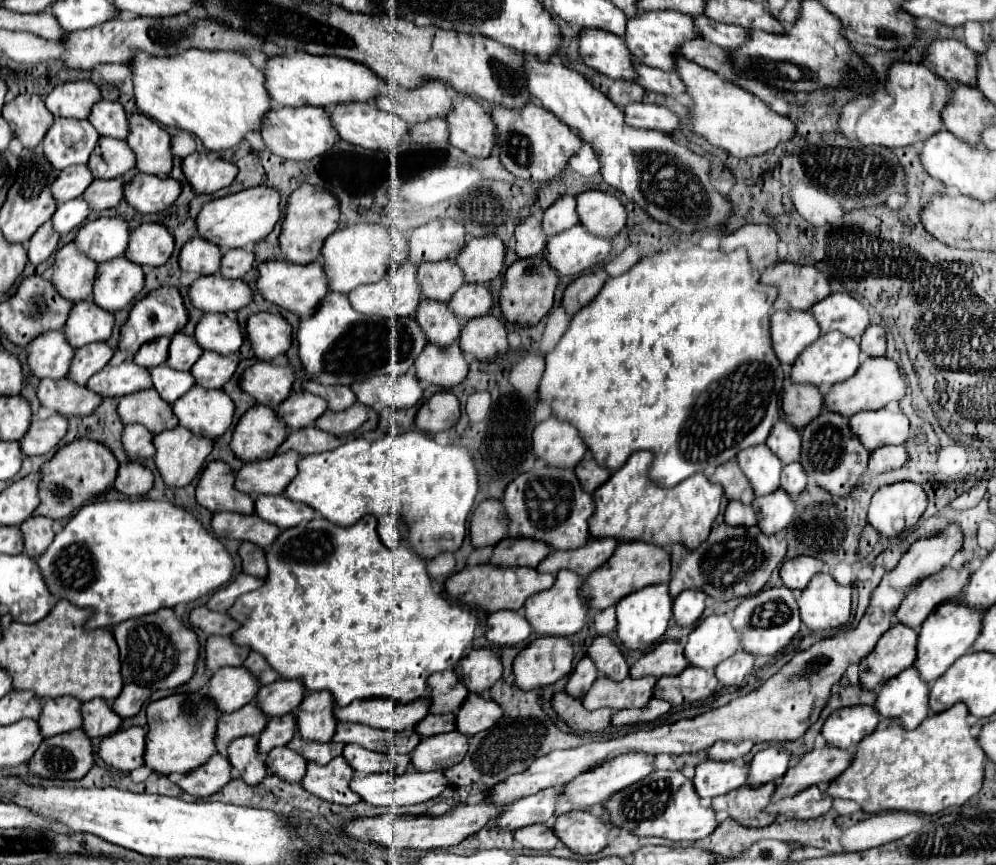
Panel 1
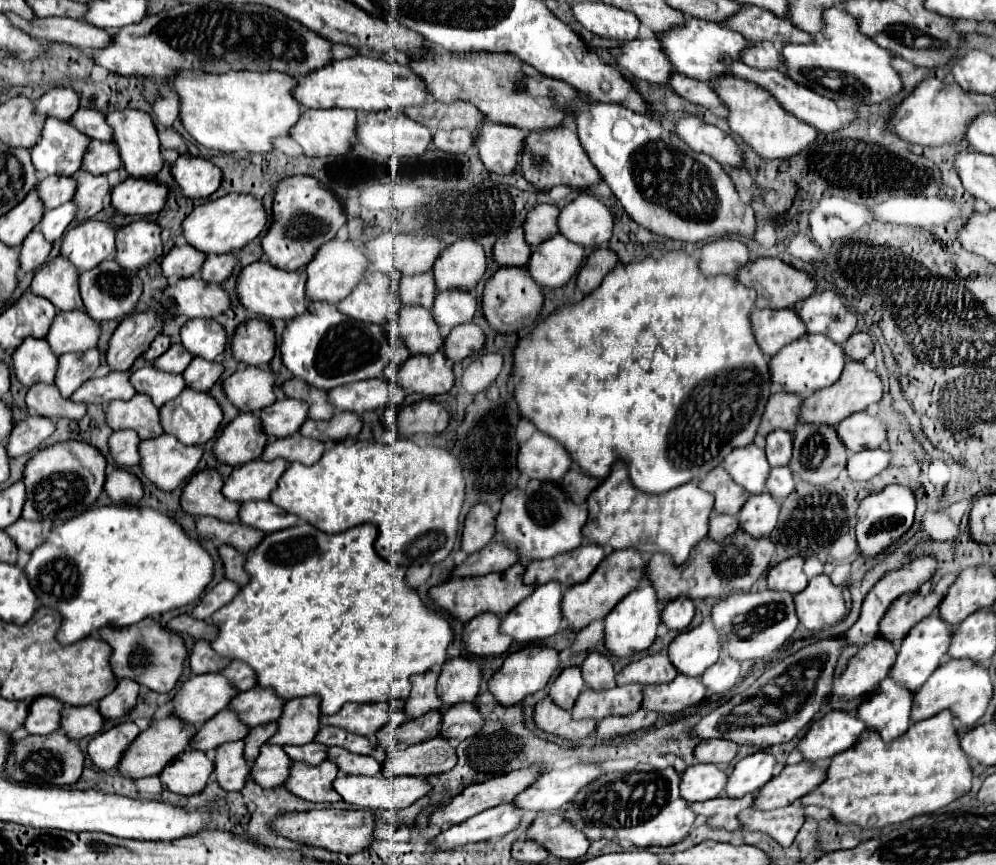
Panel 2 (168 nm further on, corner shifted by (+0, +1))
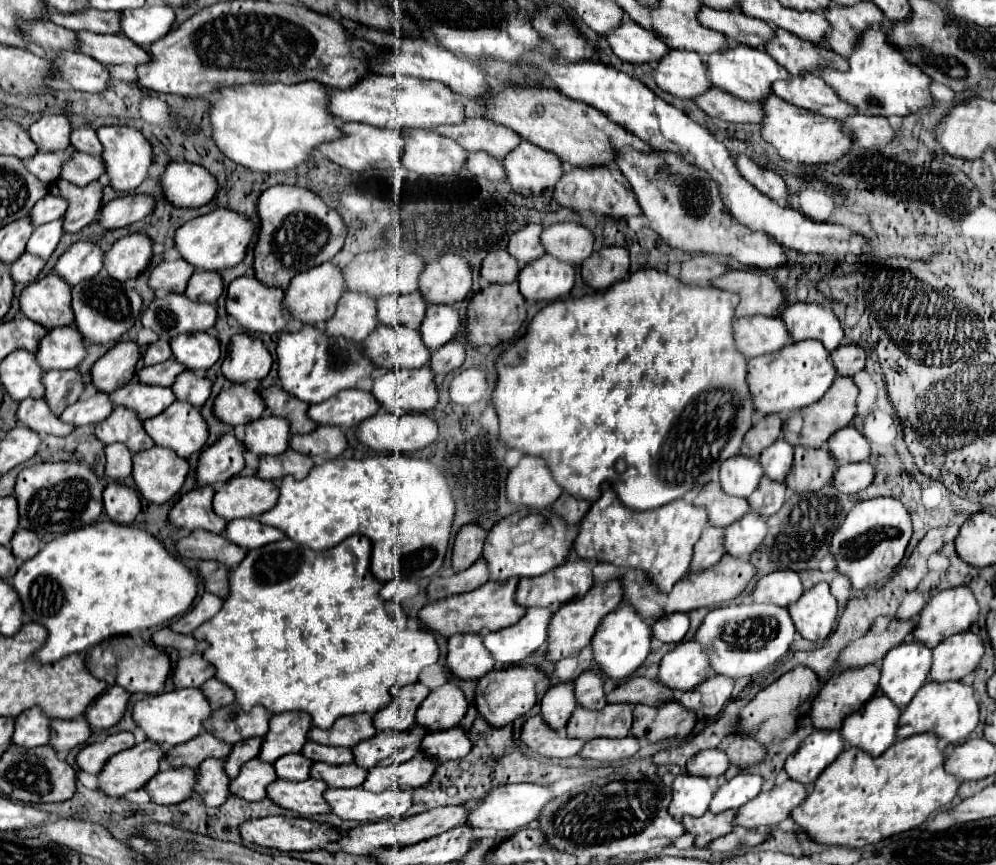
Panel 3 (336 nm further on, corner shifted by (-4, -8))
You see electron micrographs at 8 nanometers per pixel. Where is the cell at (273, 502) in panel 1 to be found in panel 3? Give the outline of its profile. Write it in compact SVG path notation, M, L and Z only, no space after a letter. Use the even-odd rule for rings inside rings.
M235 519L227 523L223 537L243 549L255 549L267 543L273 543L283 535L279 535L275 527L263 527L263 523L259 523L257 519Z

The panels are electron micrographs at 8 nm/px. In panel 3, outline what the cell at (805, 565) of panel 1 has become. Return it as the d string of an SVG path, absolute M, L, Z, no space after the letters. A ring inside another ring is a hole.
M773 571L761 577L755 589L749 593L755 603L775 603L787 607L803 593L803 585L795 571Z

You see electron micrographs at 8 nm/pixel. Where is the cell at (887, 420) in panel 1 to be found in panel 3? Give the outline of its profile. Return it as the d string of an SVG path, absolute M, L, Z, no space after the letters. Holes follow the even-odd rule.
M853 425L839 429L827 439L827 449L831 457L843 465L843 463L859 463L869 457L871 449L867 439L861 431L857 431Z

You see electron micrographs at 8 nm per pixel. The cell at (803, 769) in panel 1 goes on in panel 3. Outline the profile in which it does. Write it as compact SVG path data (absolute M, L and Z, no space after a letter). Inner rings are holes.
M787 779L785 783L775 785L767 793L759 793L755 799L739 807L733 825L741 825L745 829L775 827L777 823L787 819L789 813L799 803L803 803L809 789L811 785L803 785Z

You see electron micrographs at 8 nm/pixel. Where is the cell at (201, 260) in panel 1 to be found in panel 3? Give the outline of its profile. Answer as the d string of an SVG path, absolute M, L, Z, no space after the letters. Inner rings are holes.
M177 259L171 263L159 263L149 275L149 287L153 291L173 291L183 293L187 289L187 281L193 275L193 267L185 259Z

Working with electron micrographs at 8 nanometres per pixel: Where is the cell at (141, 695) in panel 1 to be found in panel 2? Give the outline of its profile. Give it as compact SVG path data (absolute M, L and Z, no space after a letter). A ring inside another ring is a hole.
M119 680L117 688L99 702L99 712L103 714L103 718L121 718L135 708L137 694L139 694L137 682Z

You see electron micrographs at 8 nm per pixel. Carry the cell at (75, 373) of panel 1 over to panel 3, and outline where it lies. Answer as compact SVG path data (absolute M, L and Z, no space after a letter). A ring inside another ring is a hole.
M75 369L47 371L41 381L45 385L45 401L55 415L61 415L65 407L75 403L85 389L85 383Z

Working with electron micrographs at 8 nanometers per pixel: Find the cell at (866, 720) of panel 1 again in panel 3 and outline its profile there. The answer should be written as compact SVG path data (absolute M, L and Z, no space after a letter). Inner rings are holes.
M813 731L799 749L787 757L785 773L799 783L813 783L821 771L837 759L845 743L839 731Z

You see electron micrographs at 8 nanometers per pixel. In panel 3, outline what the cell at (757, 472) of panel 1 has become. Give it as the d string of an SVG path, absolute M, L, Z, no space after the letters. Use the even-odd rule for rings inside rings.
M735 455L727 459L719 471L721 487L727 495L747 497L755 487L759 485L759 479L763 477L763 471L759 467L757 459L747 459L743 455Z

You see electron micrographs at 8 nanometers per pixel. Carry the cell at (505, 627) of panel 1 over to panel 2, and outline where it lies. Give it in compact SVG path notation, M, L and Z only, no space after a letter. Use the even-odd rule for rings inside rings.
M491 612L479 614L465 624L463 642L471 654L481 658L499 656L513 644L513 640L501 632L501 618Z

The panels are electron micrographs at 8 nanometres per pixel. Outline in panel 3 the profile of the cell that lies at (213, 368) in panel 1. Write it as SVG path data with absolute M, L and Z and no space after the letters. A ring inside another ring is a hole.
M183 371L181 375L177 375L171 391L177 401L187 401L193 407L201 407L211 395L211 381L205 377L197 377L195 373Z

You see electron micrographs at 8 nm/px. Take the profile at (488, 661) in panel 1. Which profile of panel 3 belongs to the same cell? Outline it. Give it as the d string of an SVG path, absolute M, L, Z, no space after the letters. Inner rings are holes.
M443 685L427 695L427 699L419 705L415 723L421 725L425 731L443 731L455 727L465 711L467 701L463 691L457 685Z

